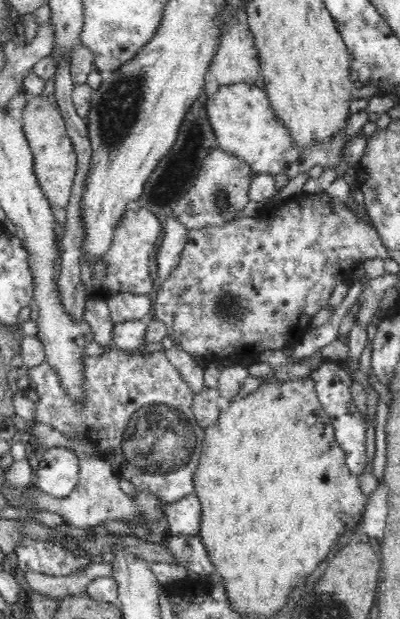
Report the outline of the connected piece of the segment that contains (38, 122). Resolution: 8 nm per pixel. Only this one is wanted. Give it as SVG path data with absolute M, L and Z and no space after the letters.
M40 94L28 95L24 109L17 115L21 120L29 146L31 146L31 152L33 152L34 171L39 179L39 184L51 204L55 221L65 227L72 185L77 174L75 146L67 134L65 120L58 106L53 106L45 95Z

